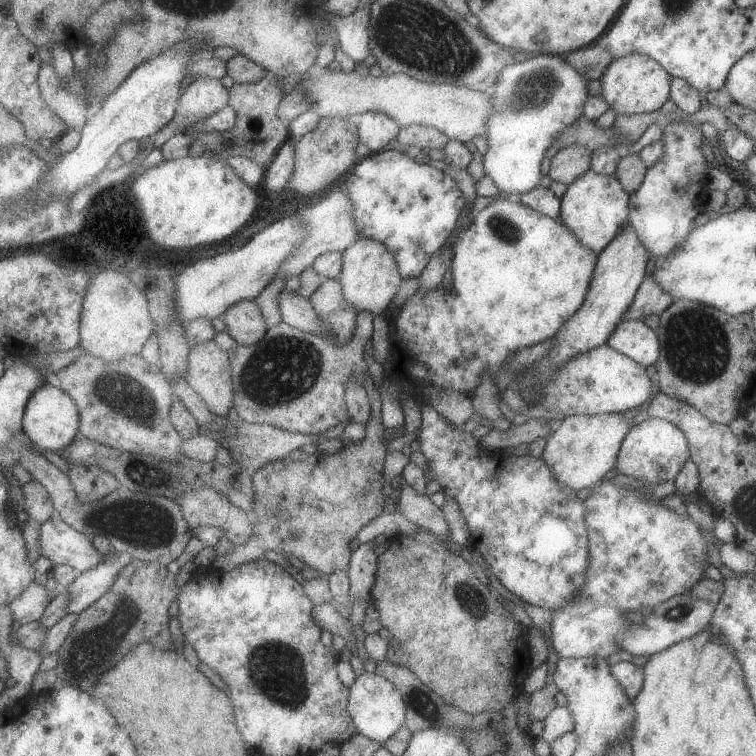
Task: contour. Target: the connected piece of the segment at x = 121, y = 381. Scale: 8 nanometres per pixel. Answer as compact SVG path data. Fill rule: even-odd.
M140 353L114 363L87 354L62 368L57 372L57 376L60 380L60 387L78 404L81 415L80 437L86 437L122 451L151 455L171 462L178 461L185 456L182 452L184 438L175 428L170 413L175 392L159 363L147 362Z

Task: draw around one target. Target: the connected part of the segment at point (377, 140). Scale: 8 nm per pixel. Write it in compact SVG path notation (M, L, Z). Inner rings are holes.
M367 111L358 117L360 138L363 144L367 145L372 153L385 150L385 146L393 140L398 139L401 127L395 118L385 113Z

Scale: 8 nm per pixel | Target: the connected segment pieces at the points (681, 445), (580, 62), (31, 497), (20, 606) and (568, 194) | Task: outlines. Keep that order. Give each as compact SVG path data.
M648 417L640 424L631 426L625 434L617 452L614 469L619 474L633 478L636 486L652 491L652 487L657 484L667 480L673 481L687 458L689 458L687 442L681 430L667 421Z
M601 41L579 48L571 54L563 54L563 57L567 66L573 67L588 81L601 79L607 66L614 60Z
M35 479L30 480L22 486L27 504L25 504L26 512L30 518L39 524L45 524L52 518L56 517L57 511L54 509L54 503L51 494L41 482Z
M33 582L33 584L10 605L11 610L13 610L16 625L25 625L31 622L41 621L50 603L51 596L49 596L47 585L41 586L39 582Z
M587 170L582 177L567 186L558 219L587 250L598 255L615 238L615 234L628 226L628 210L628 194L613 175L603 176Z

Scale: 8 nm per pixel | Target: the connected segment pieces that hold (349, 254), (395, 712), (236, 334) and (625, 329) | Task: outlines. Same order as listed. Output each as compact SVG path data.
M361 237L344 252L343 272L339 280L343 285L344 297L360 311L371 312L375 316L374 319L383 315L381 312L391 304L391 300L395 301L403 280L395 254L380 240Z
M363 672L350 686L348 711L359 732L384 745L406 724L407 702L394 682L376 672Z
M245 299L234 304L226 312L224 320L225 330L241 345L261 342L269 330L263 312L254 300Z
M624 319L617 322L606 344L643 368L655 365L659 354L658 345L654 331L647 328L641 320Z

